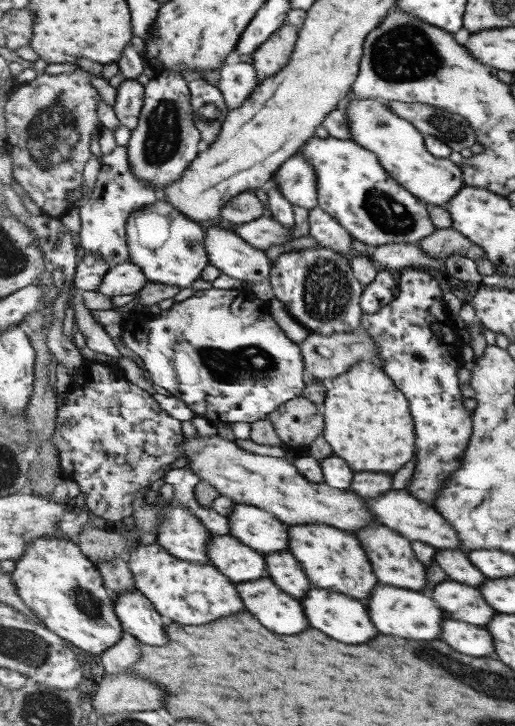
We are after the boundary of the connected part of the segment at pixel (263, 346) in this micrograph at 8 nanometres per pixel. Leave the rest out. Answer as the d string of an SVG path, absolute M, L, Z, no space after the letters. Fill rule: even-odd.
M242 285L232 289L220 289L213 286L210 289L197 291L184 301L175 302L170 309L160 311L158 315L147 320L146 323L139 324L138 327L135 327L135 324L123 326L119 338L124 341L126 347L143 360L144 366L155 384L166 389L171 395L184 400L197 416L212 422L220 420L232 424L234 422L257 422L257 420L267 419L283 403L298 396L304 396L306 390L306 360L302 353L302 346L295 344L285 335L285 331L273 318L270 301L259 298L251 289Z

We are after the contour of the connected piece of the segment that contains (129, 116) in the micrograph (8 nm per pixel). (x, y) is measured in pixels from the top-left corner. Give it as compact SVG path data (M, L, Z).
M135 79L125 80L116 90L116 99L113 106L119 121L129 130L139 126L139 117L142 115L145 100L145 85Z

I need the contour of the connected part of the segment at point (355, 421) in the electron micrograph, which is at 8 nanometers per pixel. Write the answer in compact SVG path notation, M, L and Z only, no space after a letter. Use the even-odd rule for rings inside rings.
M376 361L358 362L345 374L330 378L322 411L327 416L324 437L335 454L345 458L353 470L394 475L413 460L418 434L410 400Z

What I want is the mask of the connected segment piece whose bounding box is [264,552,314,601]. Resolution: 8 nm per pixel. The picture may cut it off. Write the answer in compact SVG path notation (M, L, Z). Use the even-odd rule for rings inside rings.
M273 552L264 556L269 577L275 584L291 596L305 600L307 591L314 585L299 560L291 552Z

